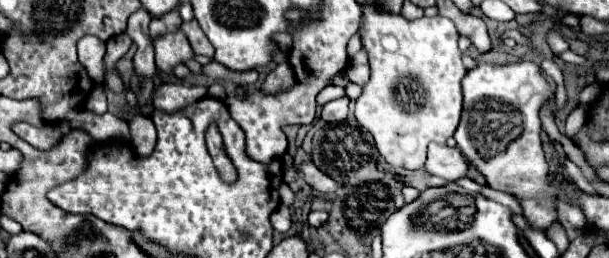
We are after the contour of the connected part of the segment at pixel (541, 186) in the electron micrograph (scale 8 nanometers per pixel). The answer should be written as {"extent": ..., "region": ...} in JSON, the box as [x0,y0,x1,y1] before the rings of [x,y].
{"extent":[454,61,560,233],"region":[[[520,61],[512,65],[502,65],[502,67],[478,63],[478,67],[468,71],[468,75],[464,77],[462,89],[464,89],[464,111],[462,111],[460,125],[454,133],[458,149],[464,153],[468,163],[474,165],[484,175],[488,187],[510,193],[512,197],[518,199],[522,207],[522,215],[532,229],[546,233],[558,221],[556,199],[558,199],[560,187],[548,181],[548,163],[544,157],[542,137],[540,137],[542,131],[540,131],[538,109],[540,109],[540,103],[552,95],[544,75],[540,75],[540,67],[530,61]]]}

